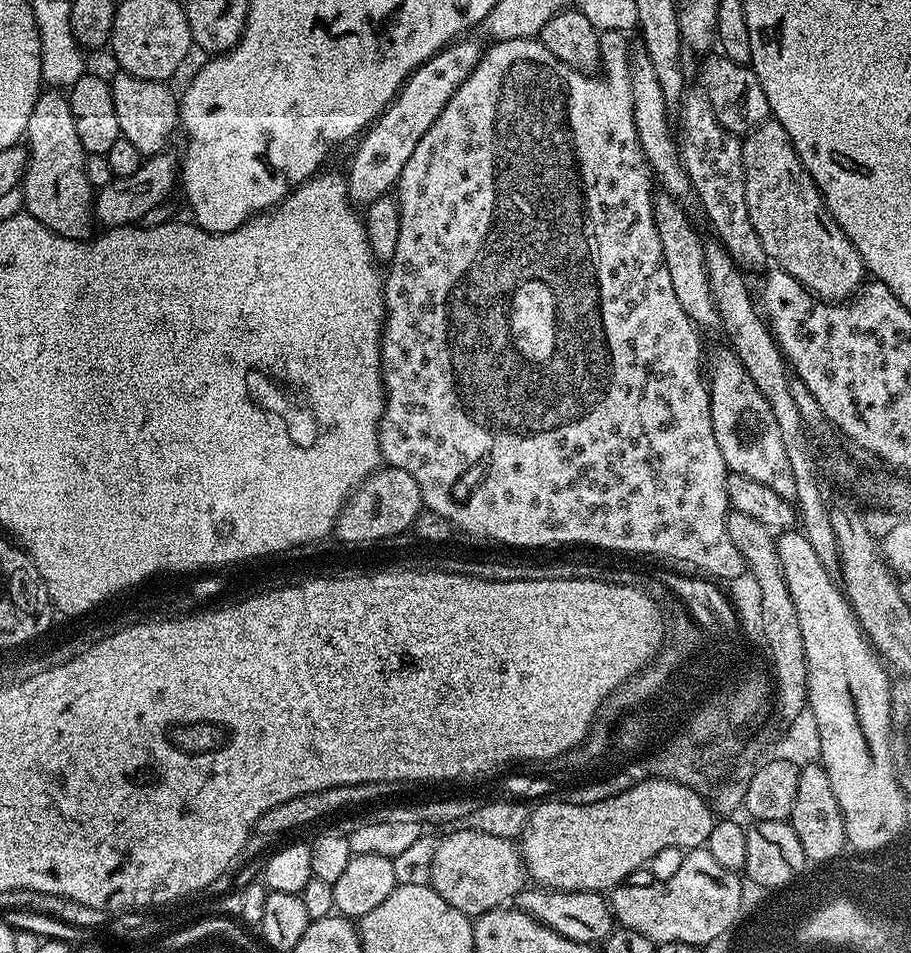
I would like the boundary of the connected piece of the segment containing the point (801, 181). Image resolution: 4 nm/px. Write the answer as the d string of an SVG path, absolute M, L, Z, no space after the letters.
M767 119L763 124L759 124L754 131L749 132L743 137L741 146L742 166L745 174L745 192L746 206L749 208L750 222L753 224L753 229L758 234L758 239L761 242L762 250L765 251L767 259L771 261L777 268L781 268L786 274L790 274L799 282L806 291L817 296L819 300L827 300L829 302L844 302L856 295L860 290L861 284L866 280L866 269L862 258L858 254L858 250L854 250L854 246L850 242L850 238L846 238L846 234L838 226L838 222L832 215L828 213L828 209L824 206L824 199L818 190L818 186L810 178L810 174L802 166L802 162L798 158L798 154L794 150L794 146L790 142L790 134L786 134L786 130L782 130L782 126L777 120Z

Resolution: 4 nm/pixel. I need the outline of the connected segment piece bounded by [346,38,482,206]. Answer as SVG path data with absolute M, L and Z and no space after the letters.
M460 38L441 48L425 64L420 65L396 93L392 103L372 121L370 127L359 137L360 145L352 156L352 165L346 168L348 178L348 198L356 206L367 206L392 189L400 181L402 166L410 162L414 146L422 140L422 134L434 124L434 118L442 114L446 102L476 69L482 55L482 47L476 40Z

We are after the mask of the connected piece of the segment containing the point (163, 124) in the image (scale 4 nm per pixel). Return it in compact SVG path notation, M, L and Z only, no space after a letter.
M123 70L117 73L116 77L111 77L110 83L121 137L132 143L140 151L141 157L156 156L169 147L172 135L178 132L180 106L177 93L172 93L167 83L131 76Z

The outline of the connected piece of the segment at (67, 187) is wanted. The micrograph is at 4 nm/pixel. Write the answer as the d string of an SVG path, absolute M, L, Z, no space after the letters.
M41 91L34 110L30 110L26 147L28 167L24 170L22 191L28 215L59 236L85 239L94 225L94 189L88 180L84 147L78 142L78 130L74 130L74 114L63 91Z

